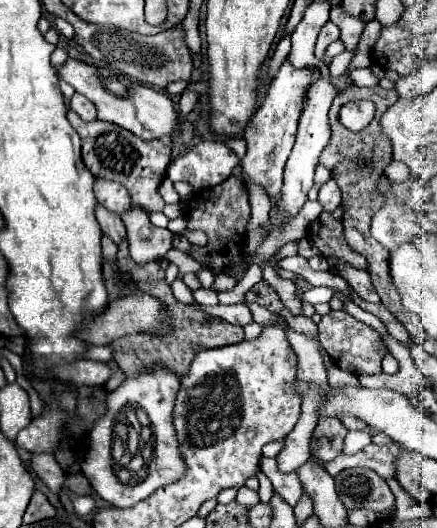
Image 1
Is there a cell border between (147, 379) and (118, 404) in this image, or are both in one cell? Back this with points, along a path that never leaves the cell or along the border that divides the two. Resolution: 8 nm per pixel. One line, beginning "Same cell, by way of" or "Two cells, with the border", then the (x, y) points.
Same cell, by way of (122, 397)

